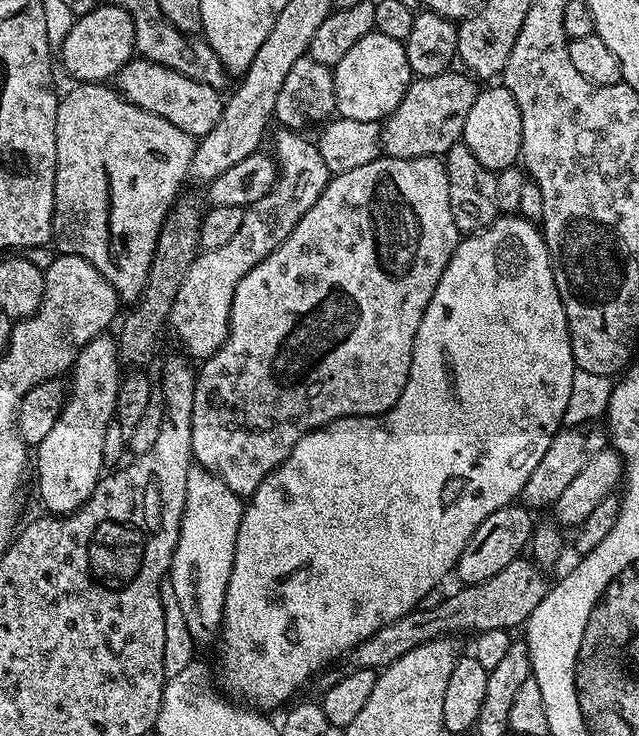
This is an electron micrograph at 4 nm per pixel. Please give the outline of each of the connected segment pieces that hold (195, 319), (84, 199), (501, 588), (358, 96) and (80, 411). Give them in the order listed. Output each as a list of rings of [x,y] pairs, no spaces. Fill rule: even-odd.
[[[285,127],[279,131],[274,151],[278,175],[270,194],[258,198],[258,202],[244,209],[242,226],[238,226],[238,234],[234,234],[232,244],[218,246],[218,250],[201,251],[182,281],[178,298],[174,298],[172,303],[167,323],[176,331],[181,346],[185,348],[183,351],[193,361],[210,359],[224,345],[228,337],[228,315],[238,282],[252,269],[255,261],[265,260],[278,245],[286,242],[302,214],[318,202],[328,185],[330,173],[326,162],[322,162],[319,147],[313,141],[311,144],[299,131]]]
[[[80,82],[72,87],[76,88],[70,89],[65,96],[63,93],[56,106],[56,177],[54,178],[54,210],[50,213],[50,236],[54,241],[57,253],[77,256],[90,262],[90,266],[94,266],[94,270],[98,270],[98,274],[102,274],[102,278],[106,278],[106,282],[110,282],[110,286],[114,286],[121,301],[135,302],[140,299],[144,287],[148,285],[150,262],[154,258],[154,246],[158,242],[158,234],[162,230],[168,212],[181,195],[180,187],[183,186],[184,180],[186,184],[189,179],[190,162],[196,153],[198,140],[197,137],[186,134],[186,130],[178,130],[178,126],[174,126],[174,122],[166,122],[166,118],[162,118],[158,114],[150,114],[150,110],[142,110],[138,106],[134,106],[125,100],[115,87],[109,86],[107,83]]]
[[[521,558],[510,562],[510,566],[498,570],[494,578],[457,587],[457,592],[446,597],[441,604],[436,604],[433,608],[417,606],[402,618],[382,626],[382,630],[378,630],[358,647],[348,651],[348,655],[342,660],[342,664],[345,664],[343,667],[349,672],[359,668],[383,670],[398,662],[402,654],[414,650],[414,646],[422,646],[426,642],[437,640],[439,636],[457,634],[456,632],[475,634],[503,628],[519,629],[527,625],[530,614],[534,614],[538,602],[542,602],[542,598],[548,596],[550,580],[543,575],[547,576],[531,559]]]
[[[375,30],[360,39],[345,56],[332,68],[334,90],[336,91],[336,112],[346,118],[354,118],[354,122],[383,122],[392,115],[392,112],[402,102],[406,90],[414,79],[410,70],[410,62],[406,58],[406,50],[402,40],[390,38]]]
[[[111,335],[96,336],[78,354],[70,369],[70,391],[64,409],[50,429],[50,434],[34,448],[36,488],[40,491],[43,511],[53,516],[76,512],[94,494],[97,482],[105,471],[104,447],[106,426],[114,422],[118,386],[122,379],[120,350]]]

